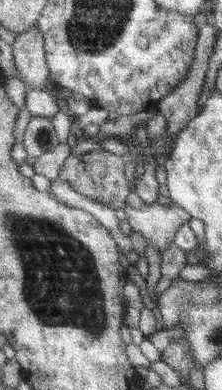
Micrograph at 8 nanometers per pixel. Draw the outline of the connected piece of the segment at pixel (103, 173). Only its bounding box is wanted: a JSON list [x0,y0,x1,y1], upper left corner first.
[61,148,133,210]

